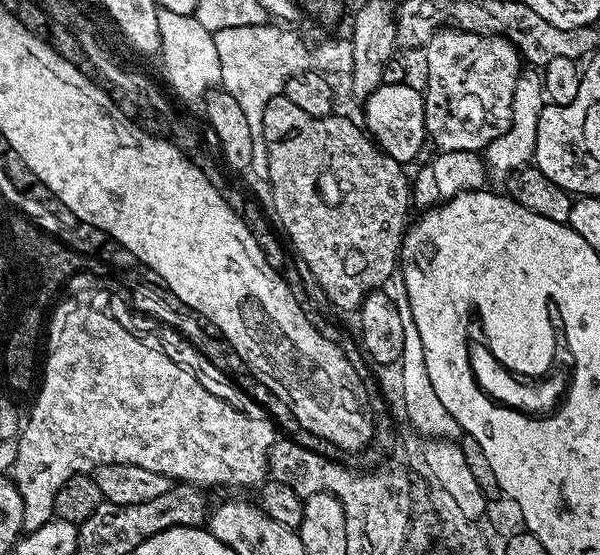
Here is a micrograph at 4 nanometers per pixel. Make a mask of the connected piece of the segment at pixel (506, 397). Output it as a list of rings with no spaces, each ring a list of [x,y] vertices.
[[[562,338],[557,341],[555,346],[555,354],[552,362],[549,362],[548,370],[542,374],[520,374],[519,371],[506,369],[504,365],[495,362],[492,350],[481,339],[469,341],[470,346],[470,362],[468,362],[468,370],[472,374],[476,374],[473,382],[484,392],[484,388],[488,388],[494,394],[492,402],[502,402],[502,404],[516,404],[522,408],[538,408],[538,410],[546,410],[556,406],[554,400],[558,394],[566,394],[566,375],[574,372],[574,359],[572,358],[572,350],[568,346],[566,339]]]

